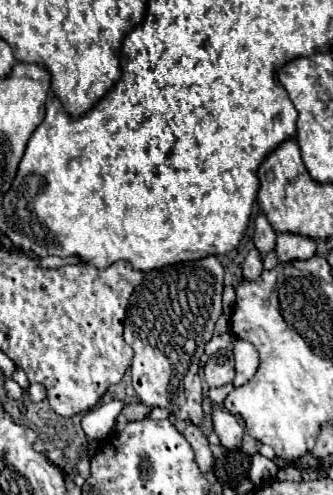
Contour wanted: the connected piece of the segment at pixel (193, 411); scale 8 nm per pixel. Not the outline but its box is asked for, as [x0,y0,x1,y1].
[125,256,223,426]

